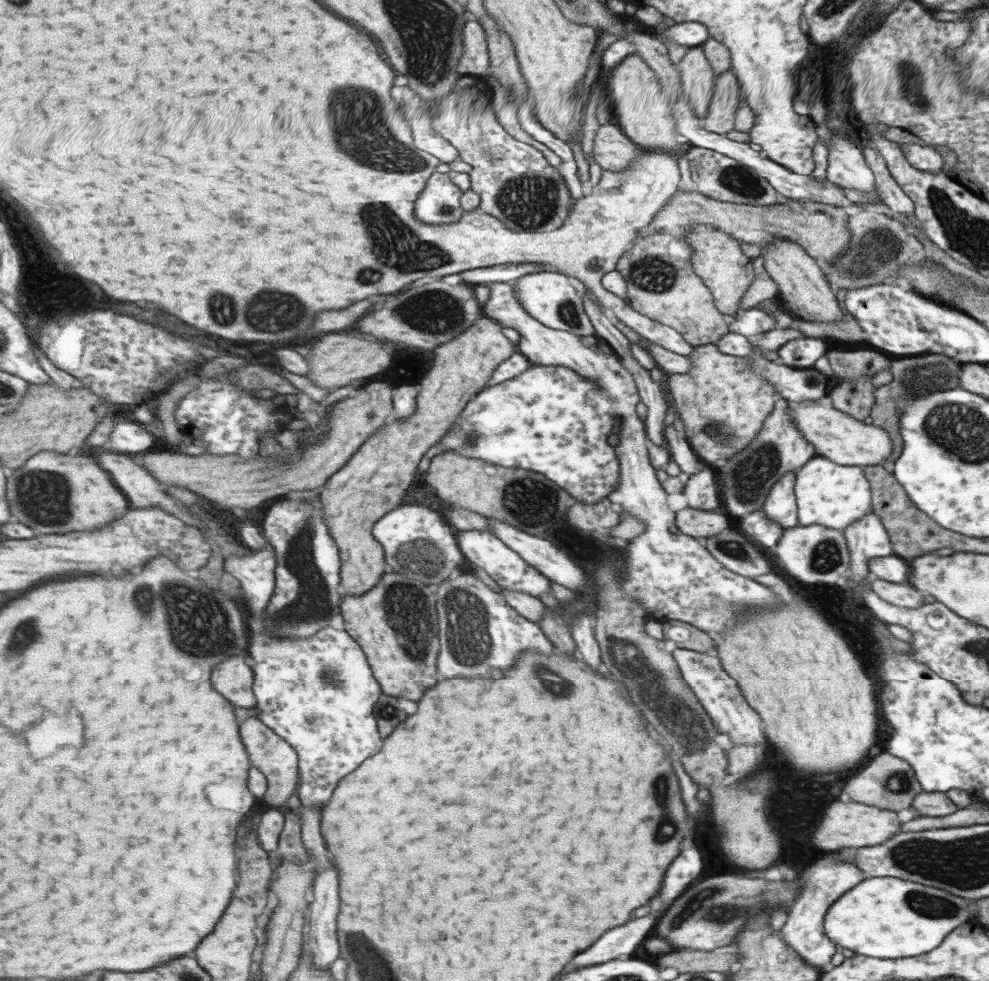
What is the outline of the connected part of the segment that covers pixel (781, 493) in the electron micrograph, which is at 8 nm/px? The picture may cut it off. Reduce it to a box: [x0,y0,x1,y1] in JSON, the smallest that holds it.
[764,473,799,528]

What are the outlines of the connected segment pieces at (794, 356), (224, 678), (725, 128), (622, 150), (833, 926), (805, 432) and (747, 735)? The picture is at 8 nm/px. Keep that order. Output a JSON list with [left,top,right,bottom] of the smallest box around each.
[[779,338,827,369],[213,656,258,709],[700,69,739,135],[592,125,642,172],[824,878,973,958],[786,402,894,466],[673,647,763,745]]

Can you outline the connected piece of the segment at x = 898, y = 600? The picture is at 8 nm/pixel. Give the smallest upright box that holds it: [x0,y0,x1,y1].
[870,578,924,608]

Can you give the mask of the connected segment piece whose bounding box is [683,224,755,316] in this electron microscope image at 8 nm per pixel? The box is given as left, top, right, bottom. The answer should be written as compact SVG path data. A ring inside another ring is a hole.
M697 224L683 237L693 242L692 270L705 278L705 286L716 304L716 310L727 316L737 314L740 311L740 299L755 278L755 272L749 268L752 267L751 259L741 252L737 240L709 224Z

